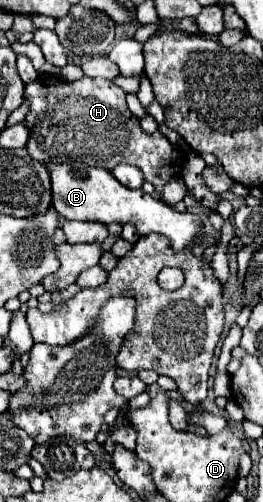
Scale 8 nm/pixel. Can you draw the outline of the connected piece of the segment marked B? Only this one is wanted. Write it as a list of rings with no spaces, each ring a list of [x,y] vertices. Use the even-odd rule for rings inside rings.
[[[46,162],[46,168],[50,172],[50,182],[52,182],[52,206],[66,220],[96,220],[102,224],[132,222],[138,226],[140,236],[148,236],[150,232],[164,234],[172,242],[174,250],[184,250],[204,232],[202,218],[198,214],[176,212],[172,206],[164,204],[162,200],[144,194],[144,190],[130,190],[122,186],[108,170],[100,170],[80,162],[74,164]]]

